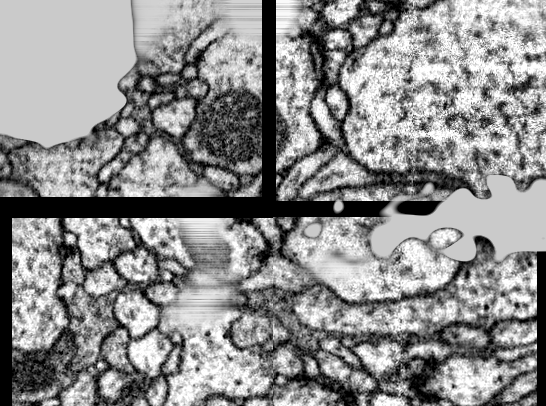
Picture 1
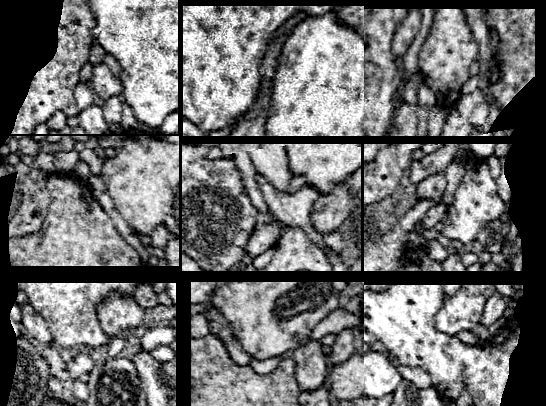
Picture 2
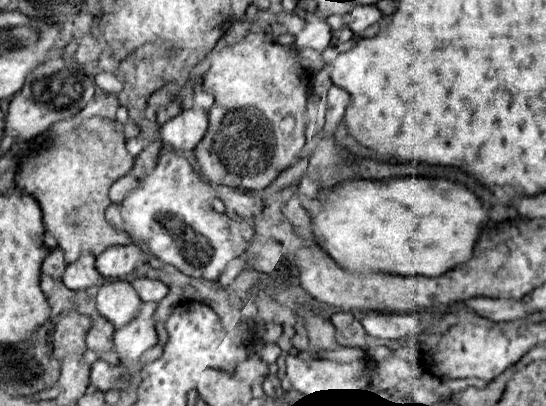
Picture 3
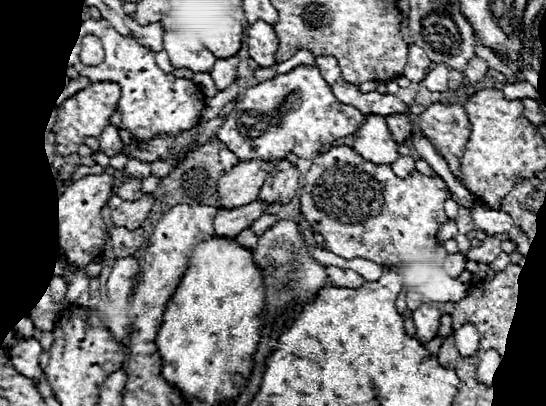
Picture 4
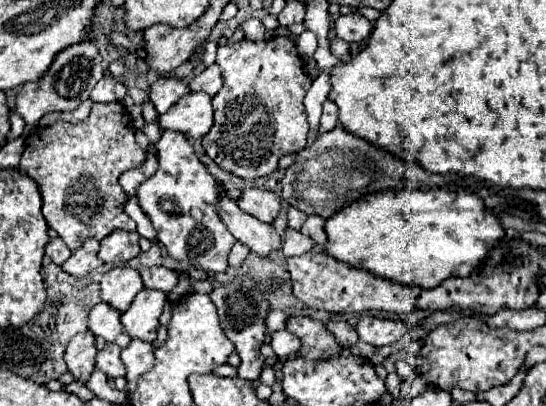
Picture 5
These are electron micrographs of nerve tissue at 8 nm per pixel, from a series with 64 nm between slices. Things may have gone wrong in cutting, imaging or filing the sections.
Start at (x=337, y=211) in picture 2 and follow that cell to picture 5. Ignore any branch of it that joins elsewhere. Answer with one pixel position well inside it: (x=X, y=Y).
(x=262, y=238)

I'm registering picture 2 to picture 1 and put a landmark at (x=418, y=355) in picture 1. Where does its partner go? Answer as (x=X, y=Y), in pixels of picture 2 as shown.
(x=416, y=91)

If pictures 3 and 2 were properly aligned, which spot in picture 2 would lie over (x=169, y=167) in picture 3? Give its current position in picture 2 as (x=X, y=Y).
(x=228, y=300)

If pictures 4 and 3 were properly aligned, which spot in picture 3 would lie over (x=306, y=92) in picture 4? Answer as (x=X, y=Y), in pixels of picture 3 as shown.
(x=154, y=205)

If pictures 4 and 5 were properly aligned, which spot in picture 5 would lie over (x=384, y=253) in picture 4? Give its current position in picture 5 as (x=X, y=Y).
(x=298, y=84)

